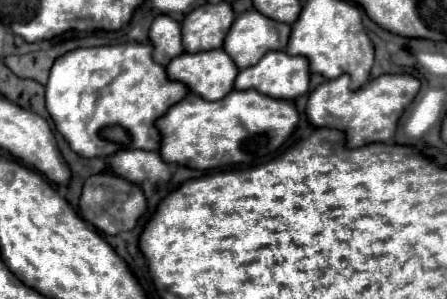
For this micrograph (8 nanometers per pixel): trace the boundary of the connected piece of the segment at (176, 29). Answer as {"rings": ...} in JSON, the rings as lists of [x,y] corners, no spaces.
{"rings":[[[157,16],[149,28],[149,40],[153,44],[153,60],[167,66],[175,56],[183,54],[181,26],[169,16]]]}

